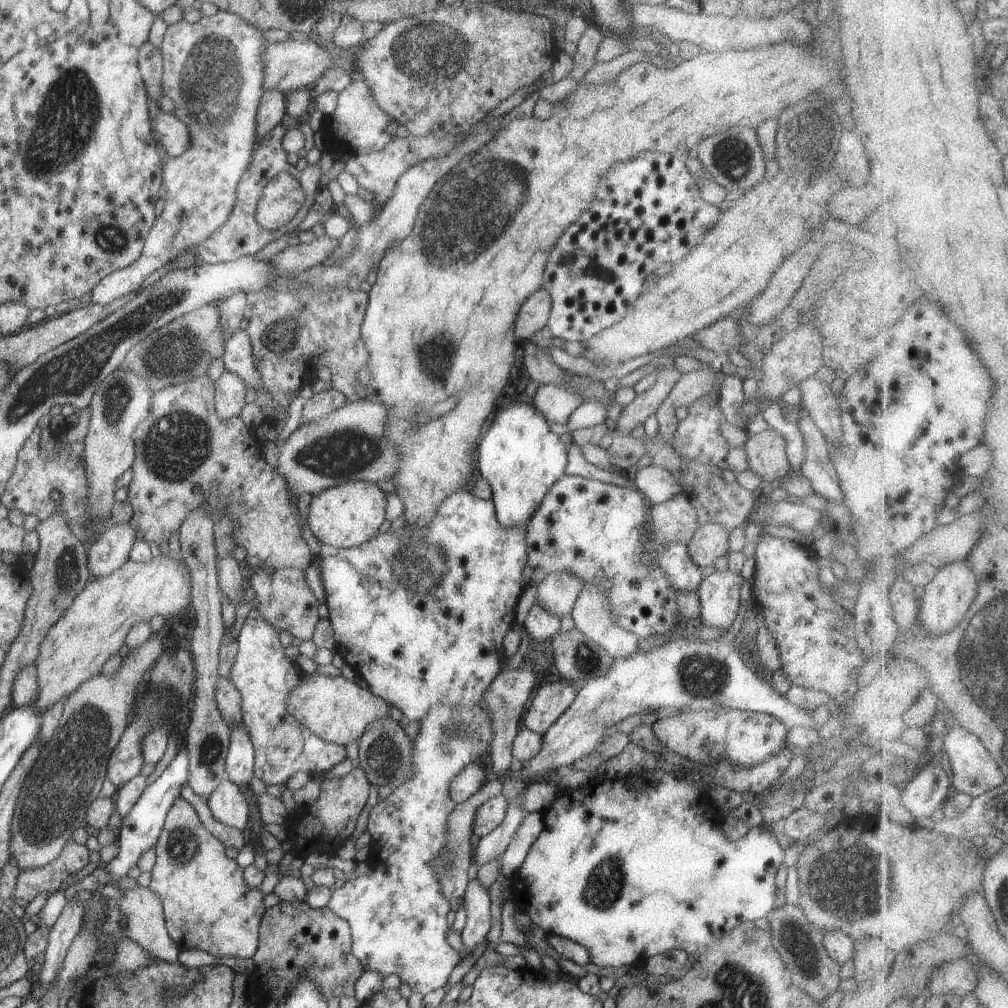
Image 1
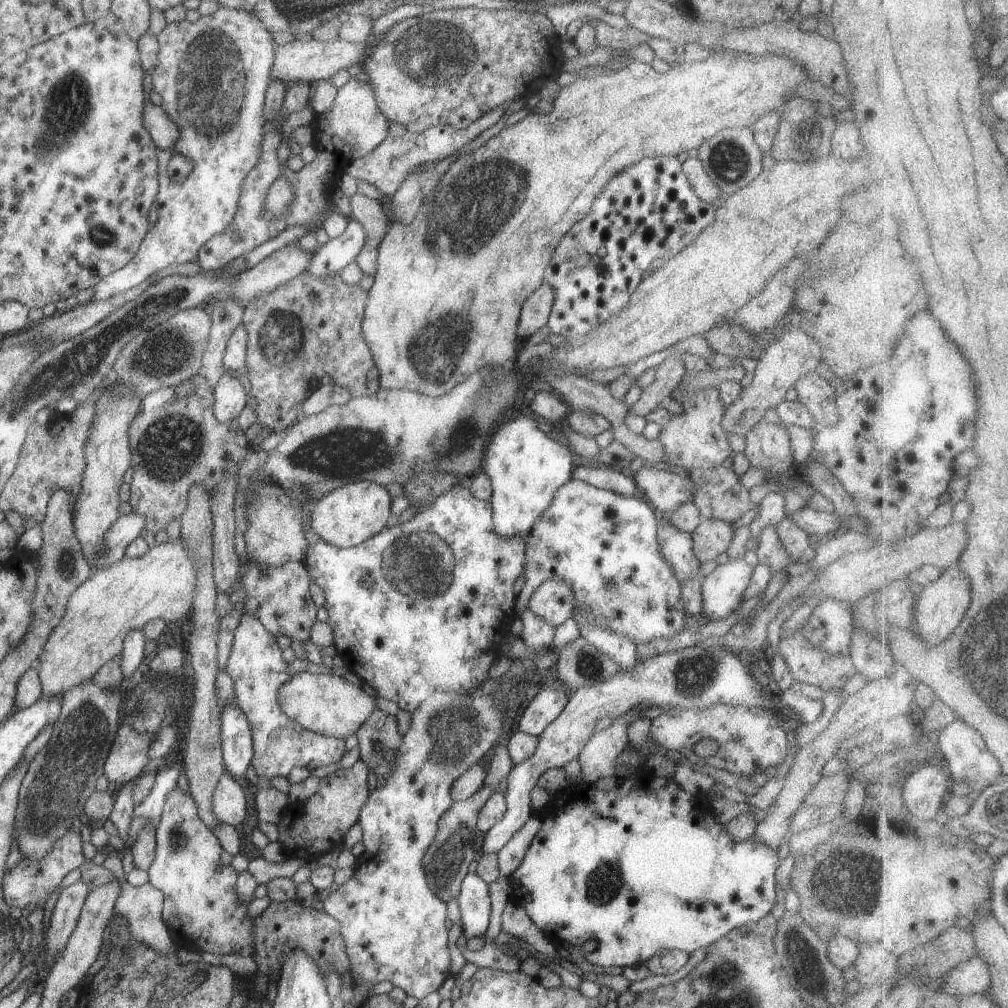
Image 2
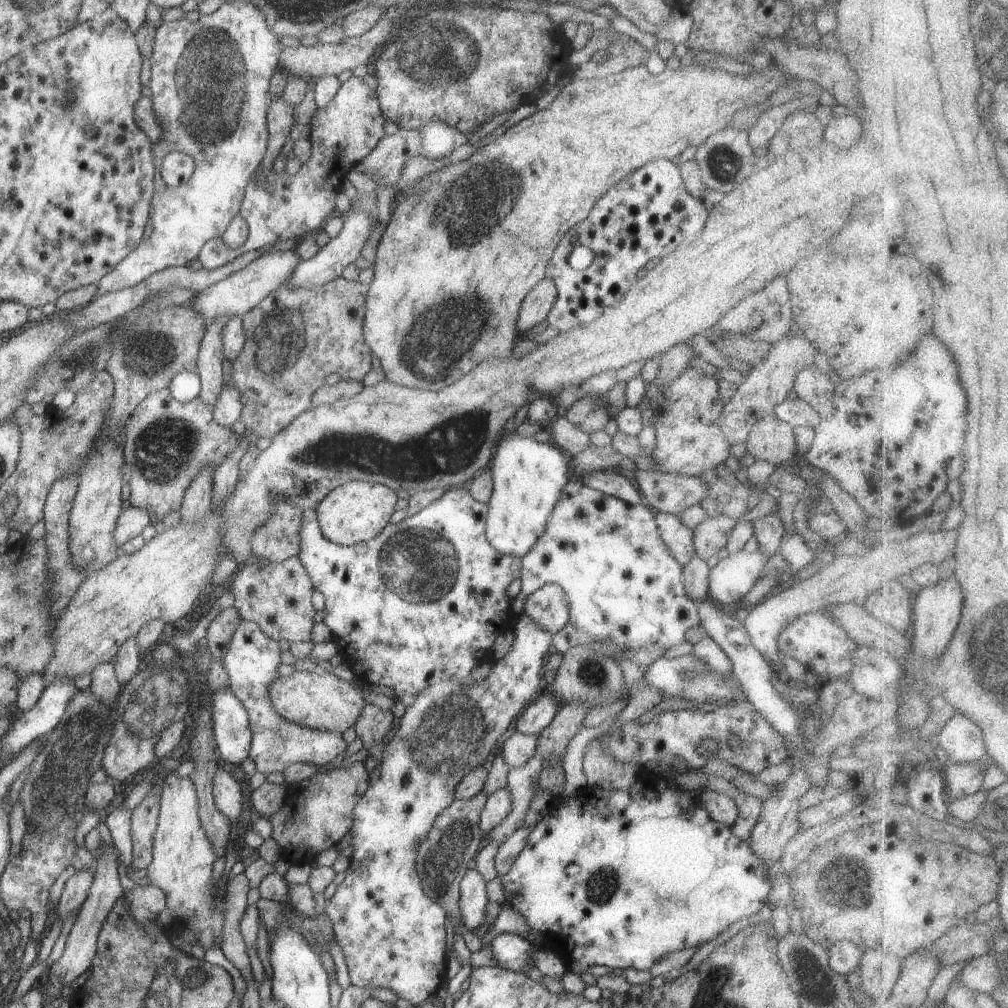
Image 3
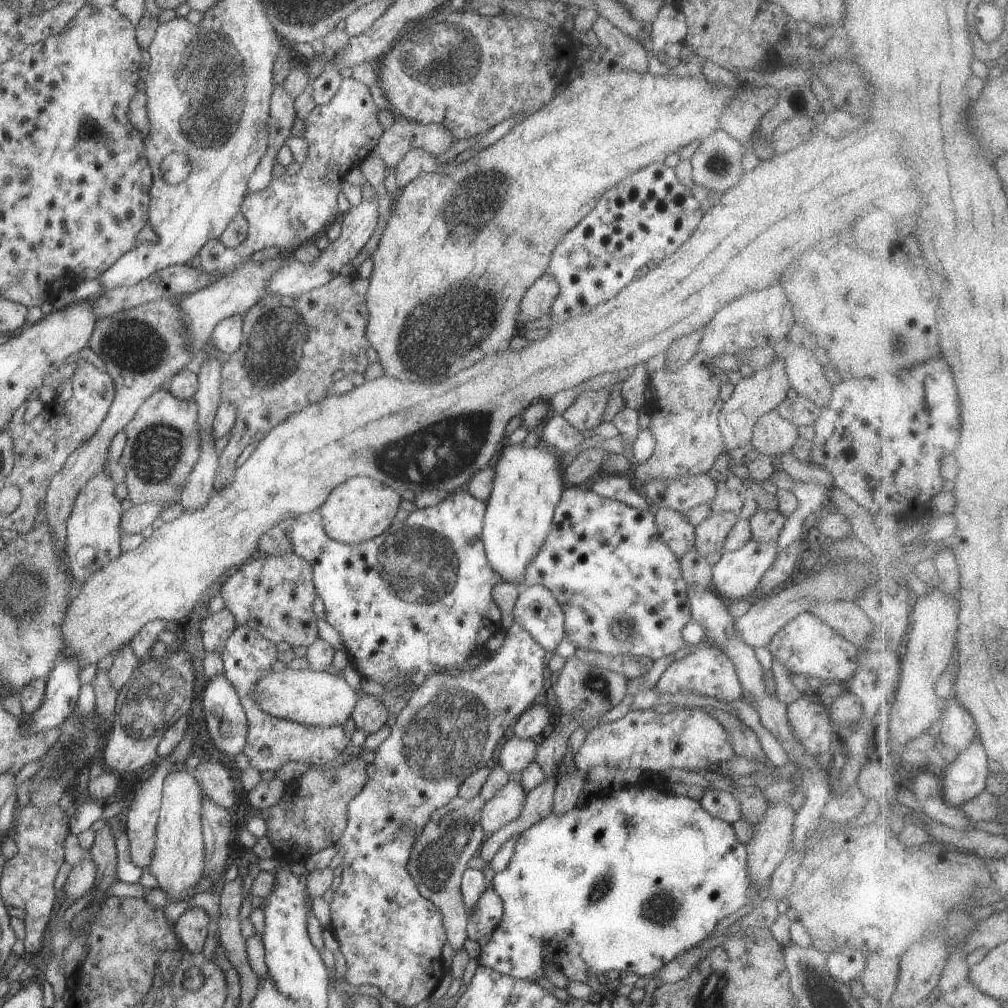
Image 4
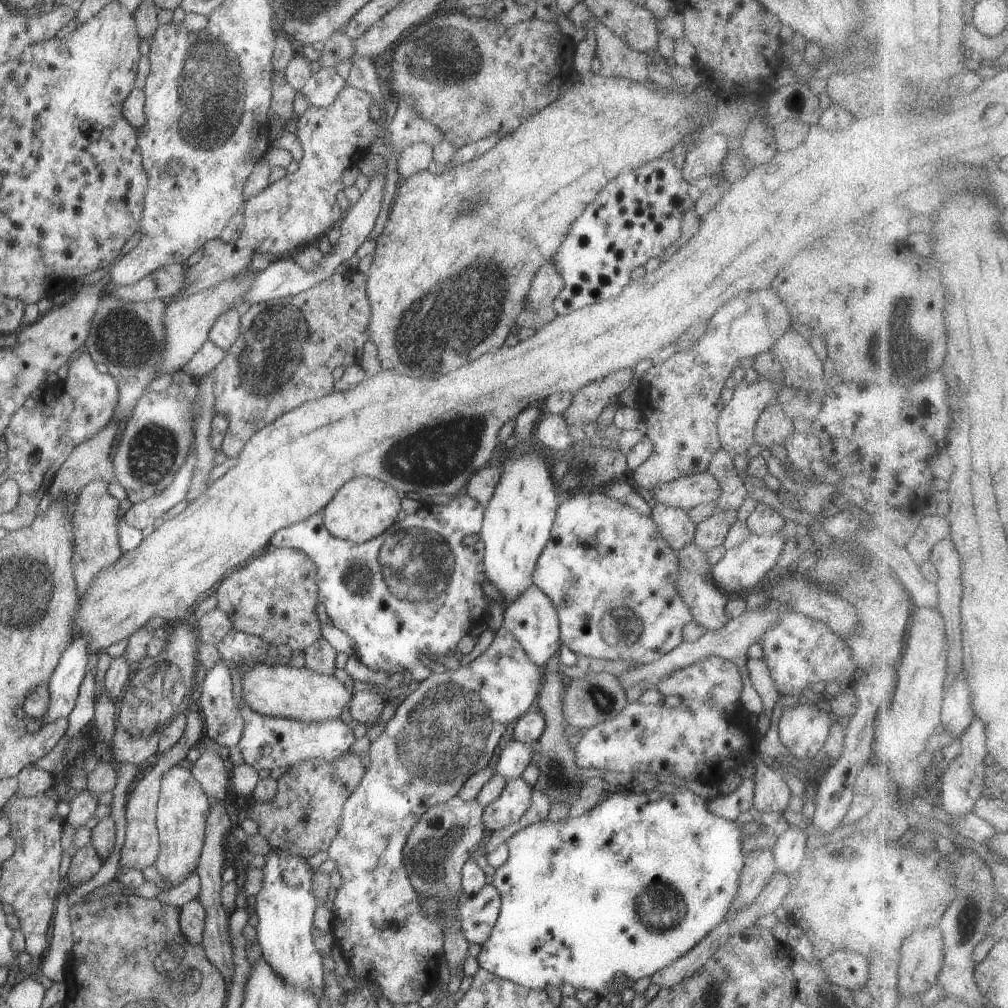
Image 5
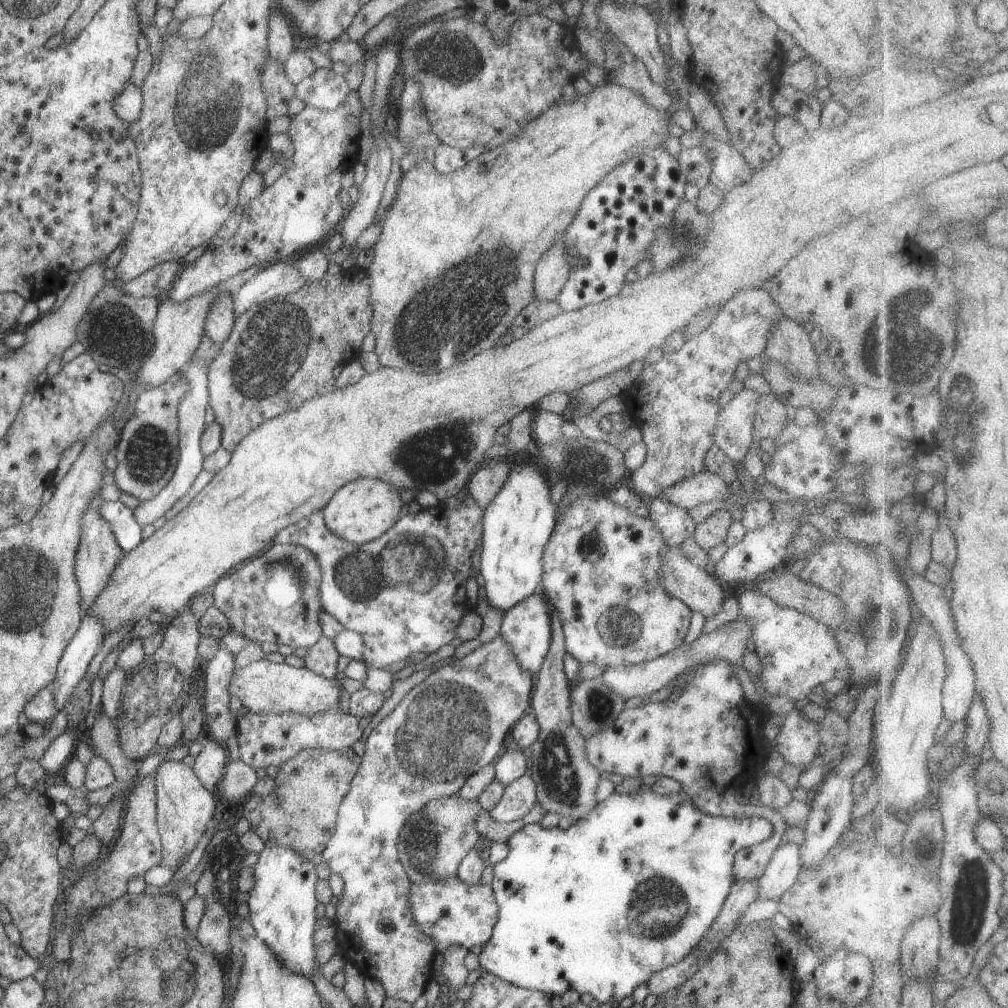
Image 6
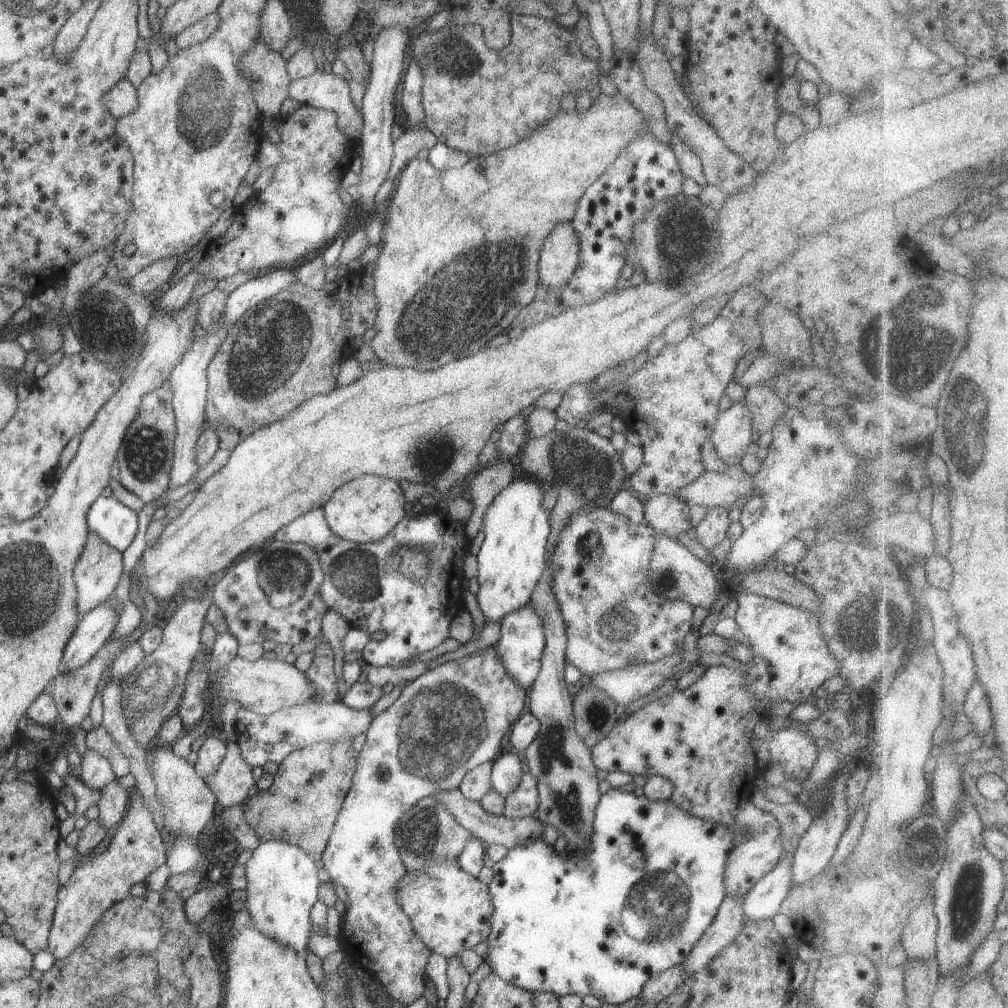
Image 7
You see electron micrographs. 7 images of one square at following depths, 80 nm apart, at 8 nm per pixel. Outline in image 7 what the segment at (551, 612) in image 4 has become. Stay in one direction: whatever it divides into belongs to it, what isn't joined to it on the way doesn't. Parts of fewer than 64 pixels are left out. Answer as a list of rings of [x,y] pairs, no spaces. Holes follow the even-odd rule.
[[[528,602],[522,608],[509,612],[500,622],[501,633],[496,644],[497,651],[506,670],[528,692],[528,688],[530,688],[541,669],[541,658],[546,644],[543,620],[535,606]]]

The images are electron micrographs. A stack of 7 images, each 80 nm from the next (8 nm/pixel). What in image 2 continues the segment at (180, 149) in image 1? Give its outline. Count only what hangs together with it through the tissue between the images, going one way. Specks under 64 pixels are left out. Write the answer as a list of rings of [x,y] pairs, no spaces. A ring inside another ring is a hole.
[[[145,103],[143,107],[144,124],[158,150],[172,151],[181,135],[178,125],[159,105]]]

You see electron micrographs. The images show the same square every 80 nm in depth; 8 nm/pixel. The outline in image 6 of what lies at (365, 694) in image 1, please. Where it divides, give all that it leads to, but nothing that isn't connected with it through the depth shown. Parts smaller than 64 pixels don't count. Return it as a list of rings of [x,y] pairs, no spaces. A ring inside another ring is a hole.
[[[266,659],[235,669],[229,684],[229,691],[231,696],[240,698],[244,708],[256,714],[315,715],[330,709],[340,710],[338,703],[342,694],[336,678],[329,679],[316,674],[305,666],[293,667],[286,663],[273,663]]]

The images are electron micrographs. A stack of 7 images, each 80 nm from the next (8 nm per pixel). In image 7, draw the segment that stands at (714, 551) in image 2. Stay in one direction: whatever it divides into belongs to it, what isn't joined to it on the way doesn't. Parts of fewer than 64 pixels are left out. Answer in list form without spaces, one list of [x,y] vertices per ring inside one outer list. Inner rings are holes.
[[[711,507],[709,513],[694,525],[694,534],[698,544],[709,554],[716,544],[726,538],[730,523],[727,508]]]

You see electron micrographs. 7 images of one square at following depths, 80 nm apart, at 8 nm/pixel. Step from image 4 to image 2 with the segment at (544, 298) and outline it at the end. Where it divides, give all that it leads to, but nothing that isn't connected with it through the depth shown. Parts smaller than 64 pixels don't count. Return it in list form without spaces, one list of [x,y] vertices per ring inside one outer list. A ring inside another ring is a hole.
[[[543,282],[524,302],[517,324],[517,336],[528,338],[547,325],[555,290]]]

